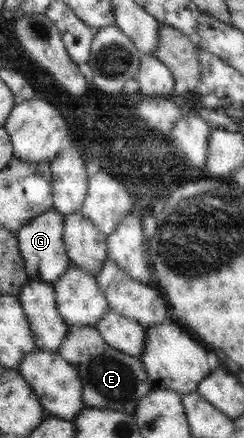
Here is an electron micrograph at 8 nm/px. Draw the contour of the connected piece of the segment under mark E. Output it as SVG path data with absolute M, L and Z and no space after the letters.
M69 325L66 337L57 352L76 367L83 384L85 407L133 415L139 400L153 389L142 361L106 345L96 327Z

